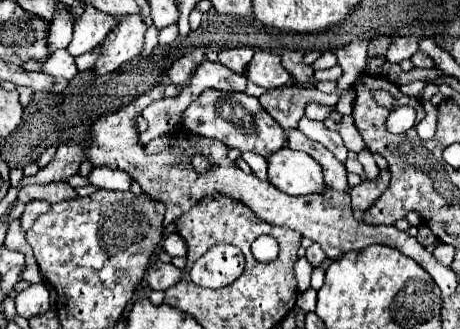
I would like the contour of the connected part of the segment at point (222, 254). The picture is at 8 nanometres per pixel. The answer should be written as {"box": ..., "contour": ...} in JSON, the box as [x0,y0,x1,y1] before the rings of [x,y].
{"box":[190,245,244,289],"contour":[[[216,245],[208,249],[190,271],[190,277],[200,287],[220,289],[234,283],[244,271],[244,253],[236,245]]]}

